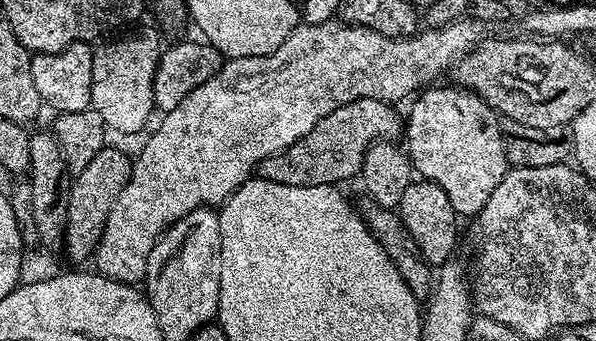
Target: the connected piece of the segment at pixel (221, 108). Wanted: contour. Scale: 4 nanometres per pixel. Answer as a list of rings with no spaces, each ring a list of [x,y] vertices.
[[[462,19],[444,27],[420,30],[414,37],[390,39],[373,29],[353,27],[351,24],[342,21],[336,21],[336,23],[307,23],[307,21],[303,21],[293,29],[293,33],[289,33],[289,37],[285,37],[283,44],[273,54],[262,55],[261,57],[227,59],[215,75],[209,77],[203,85],[198,85],[197,89],[193,89],[175,109],[166,112],[162,116],[163,120],[156,125],[155,132],[148,137],[147,144],[139,151],[139,156],[134,156],[131,165],[131,180],[127,182],[125,189],[121,189],[119,200],[115,202],[113,209],[107,215],[105,229],[101,233],[99,244],[95,247],[93,256],[94,270],[105,278],[112,279],[118,283],[135,285],[140,281],[146,280],[149,253],[155,248],[155,243],[159,240],[159,236],[172,223],[176,223],[181,217],[185,217],[198,207],[215,209],[226,203],[231,194],[246,179],[250,179],[256,174],[260,163],[265,162],[270,155],[276,155],[279,151],[284,151],[286,147],[293,145],[293,141],[301,141],[301,137],[305,137],[305,133],[309,133],[309,129],[313,129],[313,125],[317,125],[317,121],[321,121],[321,117],[333,113],[333,109],[341,109],[341,105],[349,105],[349,101],[357,101],[358,99],[376,99],[382,103],[395,105],[398,104],[398,99],[403,99],[406,95],[408,97],[414,96],[420,90],[421,85],[434,84],[438,80],[435,79],[438,75],[447,75],[454,68],[456,60],[462,58],[463,55],[467,55],[478,46],[480,40],[484,38],[485,33],[483,31],[485,31],[484,24],[476,23],[473,19]]]

